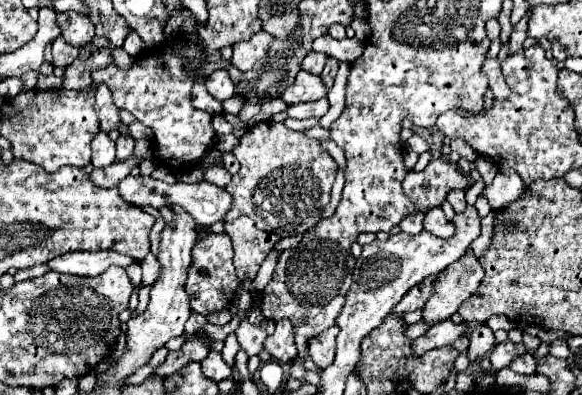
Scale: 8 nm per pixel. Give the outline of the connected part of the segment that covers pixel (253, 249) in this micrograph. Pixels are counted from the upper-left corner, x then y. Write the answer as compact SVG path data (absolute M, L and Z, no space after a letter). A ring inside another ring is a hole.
M238 217L236 221L226 223L226 233L232 237L234 267L240 279L254 279L262 261L280 239L276 233L260 231L250 217Z

